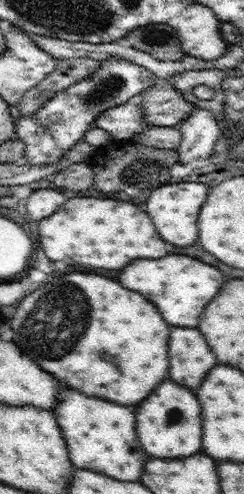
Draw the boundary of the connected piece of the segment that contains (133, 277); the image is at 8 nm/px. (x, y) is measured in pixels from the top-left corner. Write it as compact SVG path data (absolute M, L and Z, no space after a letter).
M167 255L163 259L137 259L129 263L119 275L119 281L127 289L143 293L143 297L159 309L169 325L197 327L205 305L219 293L225 279L221 271L209 263L187 255Z

